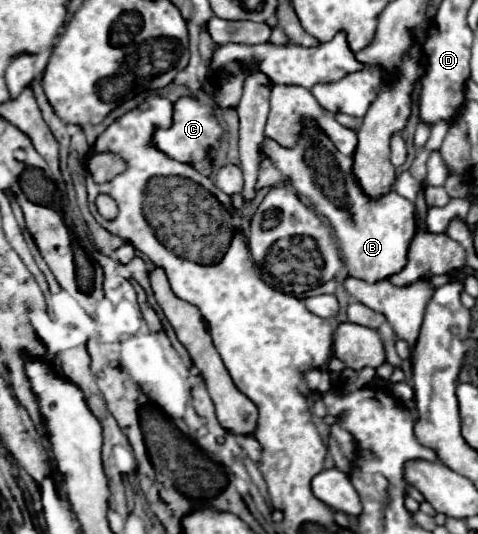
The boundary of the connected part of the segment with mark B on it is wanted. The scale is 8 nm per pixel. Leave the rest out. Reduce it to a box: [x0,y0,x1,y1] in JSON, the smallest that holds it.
[263,121,417,283]

